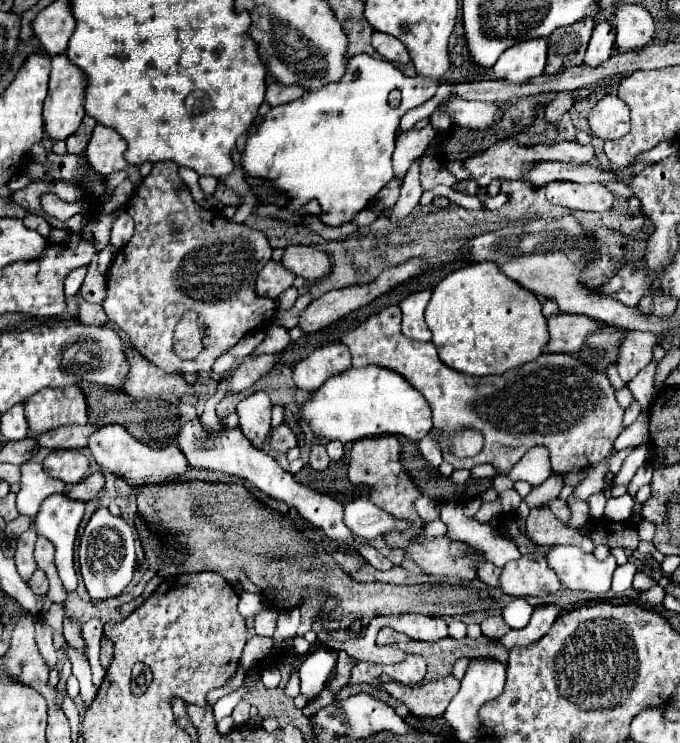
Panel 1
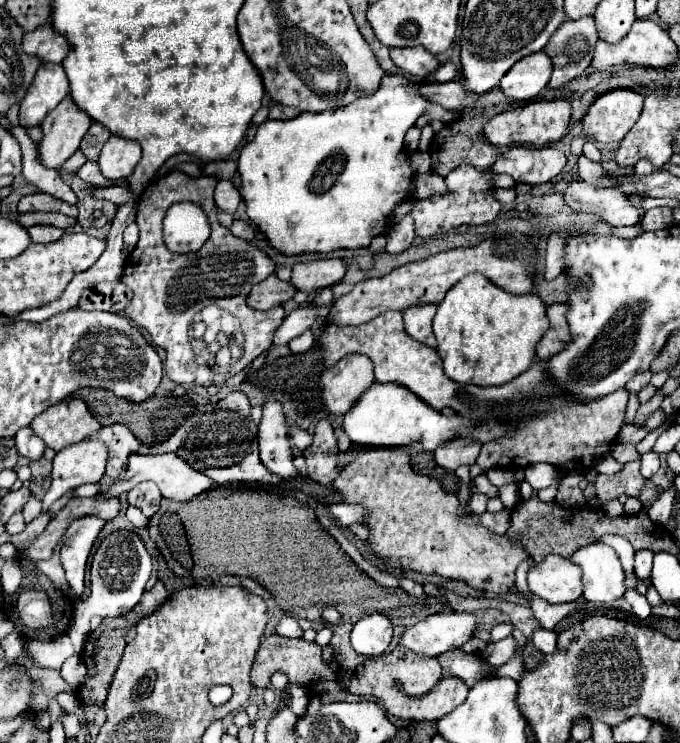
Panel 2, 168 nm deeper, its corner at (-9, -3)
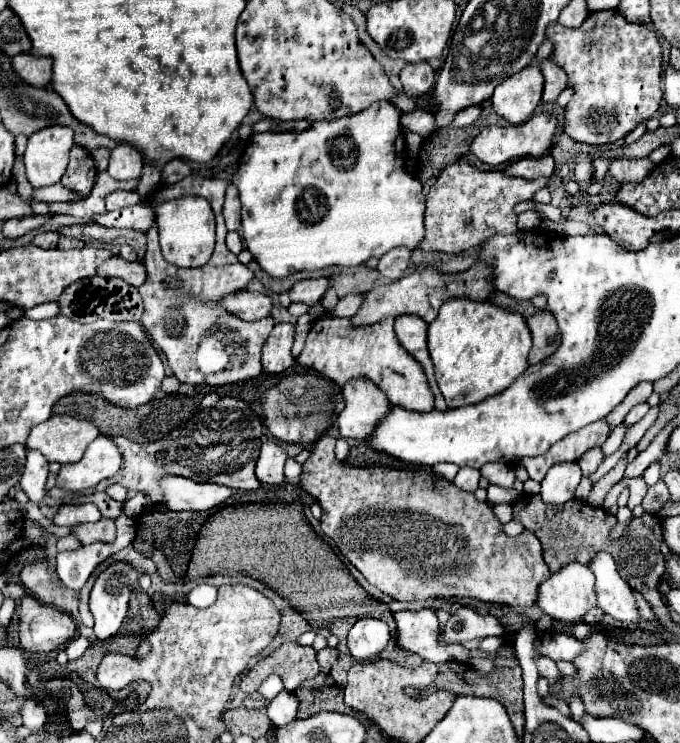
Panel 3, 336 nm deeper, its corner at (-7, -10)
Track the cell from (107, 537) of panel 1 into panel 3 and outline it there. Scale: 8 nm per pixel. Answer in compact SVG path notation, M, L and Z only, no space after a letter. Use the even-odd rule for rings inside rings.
M118 562L104 570L90 594L90 612L94 616L94 634L98 640L112 638L126 612L132 586L140 578L140 572L130 564Z

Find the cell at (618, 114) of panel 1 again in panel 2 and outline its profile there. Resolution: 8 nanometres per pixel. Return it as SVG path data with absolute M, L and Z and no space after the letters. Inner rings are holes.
M614 89L598 97L584 115L584 135L600 143L620 143L636 125L644 97L630 89Z

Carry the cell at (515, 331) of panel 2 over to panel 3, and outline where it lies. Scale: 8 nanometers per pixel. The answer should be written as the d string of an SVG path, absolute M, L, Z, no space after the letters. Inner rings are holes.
M450 298L442 304L438 318L428 324L428 352L448 410L504 392L528 368L530 346L532 336L526 320L490 302Z

